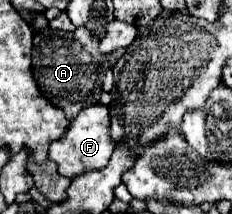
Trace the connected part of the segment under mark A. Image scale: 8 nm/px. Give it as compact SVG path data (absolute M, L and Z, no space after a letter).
M81 26L75 32L47 30L33 36L33 76L41 94L73 120L85 106L97 104L103 92L107 56L99 50L95 32Z

